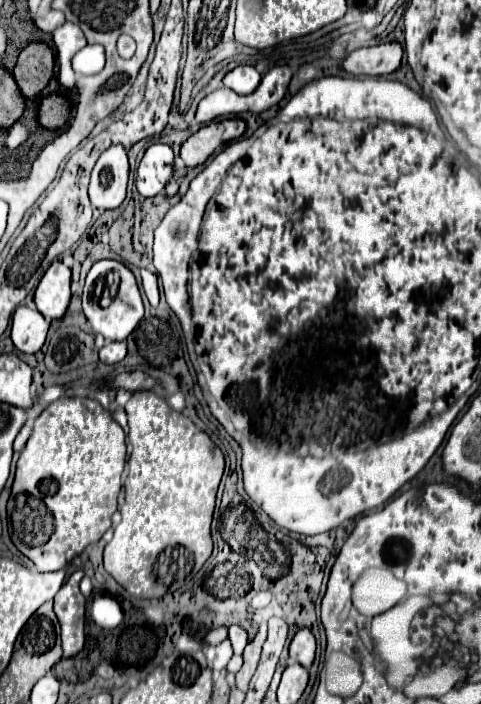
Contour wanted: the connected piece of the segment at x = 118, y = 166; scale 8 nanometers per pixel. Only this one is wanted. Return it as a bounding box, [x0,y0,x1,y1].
[88,146,128,210]

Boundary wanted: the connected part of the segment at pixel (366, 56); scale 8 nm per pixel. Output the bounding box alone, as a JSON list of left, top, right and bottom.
[342,42,402,76]

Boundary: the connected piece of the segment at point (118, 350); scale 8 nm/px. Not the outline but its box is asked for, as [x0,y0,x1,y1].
[100,342,126,364]

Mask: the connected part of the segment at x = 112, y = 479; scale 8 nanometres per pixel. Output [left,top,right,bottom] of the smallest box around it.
[12,396,126,572]

